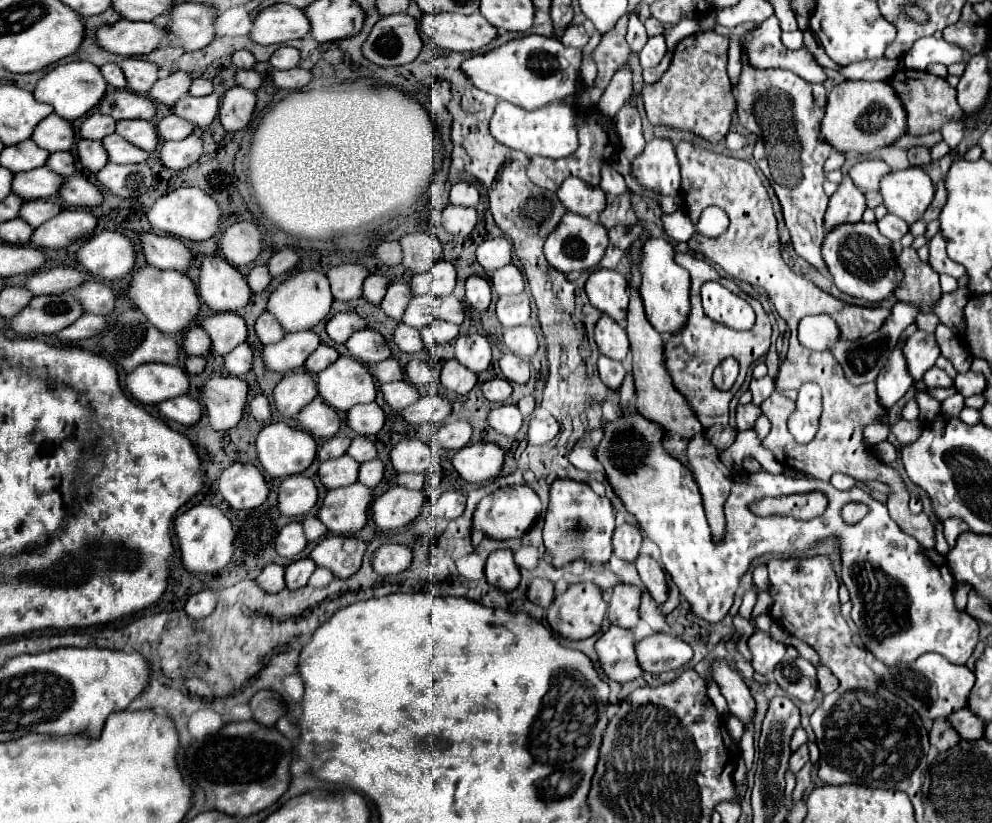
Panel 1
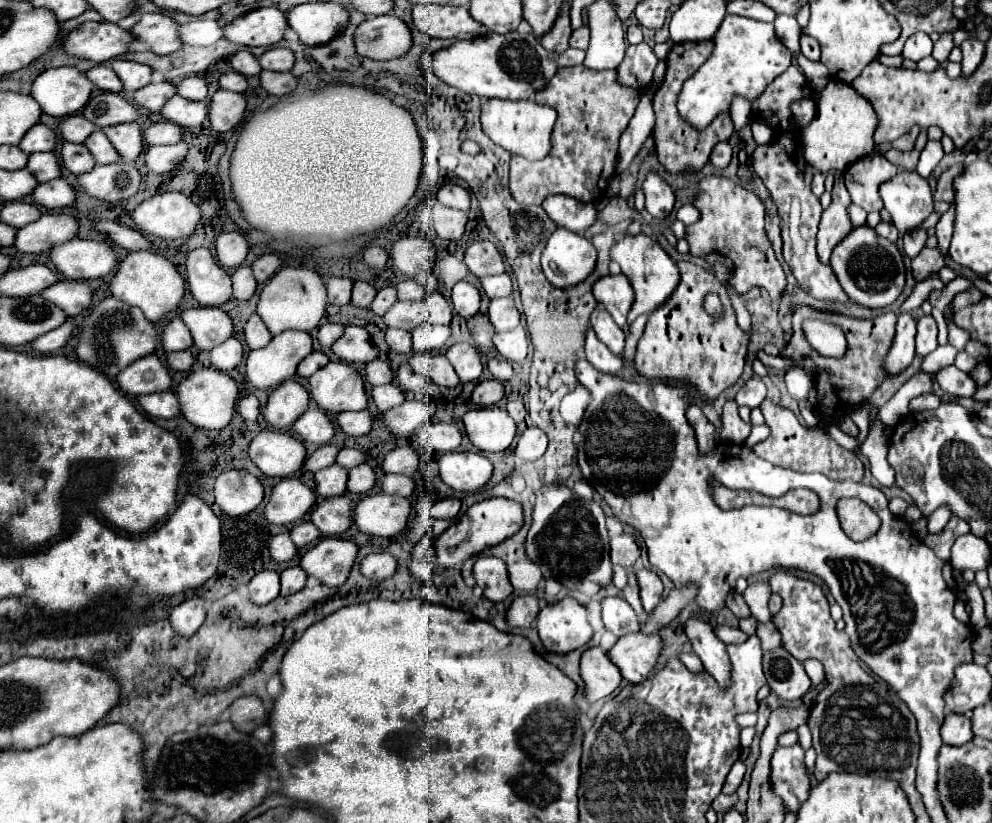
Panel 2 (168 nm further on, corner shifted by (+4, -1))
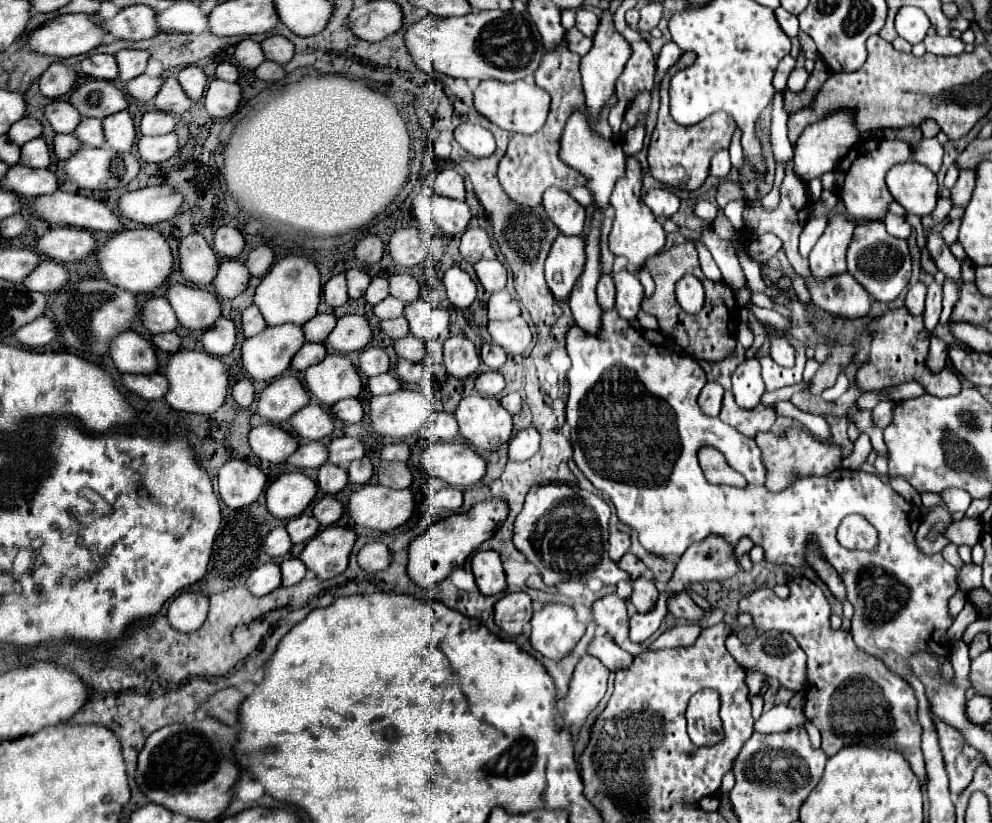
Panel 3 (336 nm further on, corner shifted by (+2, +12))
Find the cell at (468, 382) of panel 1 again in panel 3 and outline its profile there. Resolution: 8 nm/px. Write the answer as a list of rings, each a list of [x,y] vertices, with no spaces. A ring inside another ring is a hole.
[[[408,335],[408,337],[400,339],[400,341],[396,341],[394,347],[396,347],[398,357],[408,359],[408,361],[422,361],[426,357],[426,353],[428,353],[426,343],[416,339],[414,335]]]

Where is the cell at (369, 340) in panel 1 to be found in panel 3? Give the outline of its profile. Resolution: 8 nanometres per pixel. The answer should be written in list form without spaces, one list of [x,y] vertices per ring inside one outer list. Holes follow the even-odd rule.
[[[344,315],[330,333],[328,341],[338,353],[350,353],[364,349],[372,339],[372,329],[362,315]]]

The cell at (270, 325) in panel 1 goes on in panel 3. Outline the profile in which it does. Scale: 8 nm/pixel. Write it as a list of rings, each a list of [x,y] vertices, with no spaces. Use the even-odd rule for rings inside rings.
[[[250,305],[244,313],[242,313],[242,333],[246,335],[246,337],[254,337],[254,335],[258,335],[260,331],[264,331],[268,325],[266,325],[266,321],[264,321],[264,317],[262,317],[262,313],[258,311],[258,307],[256,305]]]

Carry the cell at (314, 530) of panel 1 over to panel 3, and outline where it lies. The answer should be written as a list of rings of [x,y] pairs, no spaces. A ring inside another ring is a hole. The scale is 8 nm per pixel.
[[[302,513],[286,523],[286,531],[290,533],[292,543],[304,543],[304,541],[312,539],[318,533],[318,529],[320,529],[318,519],[308,513]]]

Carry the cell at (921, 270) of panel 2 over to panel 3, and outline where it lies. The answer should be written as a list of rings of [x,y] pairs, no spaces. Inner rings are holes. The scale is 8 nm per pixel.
[[[960,219],[948,223],[948,225],[940,231],[940,235],[942,235],[942,239],[944,239],[944,243],[946,243],[948,247],[952,247],[952,245],[956,243],[956,239],[958,239],[958,227],[960,227]]]

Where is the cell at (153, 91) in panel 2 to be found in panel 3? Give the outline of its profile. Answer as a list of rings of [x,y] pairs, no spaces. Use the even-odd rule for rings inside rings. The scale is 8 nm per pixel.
[[[138,75],[136,79],[126,83],[126,91],[138,99],[138,101],[152,101],[156,93],[160,91],[164,83],[164,77],[148,77],[148,75]]]

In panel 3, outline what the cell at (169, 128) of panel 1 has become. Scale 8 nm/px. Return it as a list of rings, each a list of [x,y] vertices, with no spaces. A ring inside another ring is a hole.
[[[164,111],[146,113],[140,121],[140,133],[142,135],[166,135],[166,133],[174,131],[174,127],[176,127],[174,115],[164,113]]]

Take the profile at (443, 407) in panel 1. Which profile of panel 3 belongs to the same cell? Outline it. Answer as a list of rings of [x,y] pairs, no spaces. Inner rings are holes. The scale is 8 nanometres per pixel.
[[[400,389],[392,395],[372,397],[370,419],[374,431],[384,437],[410,437],[432,415],[434,407],[428,397],[418,391]]]

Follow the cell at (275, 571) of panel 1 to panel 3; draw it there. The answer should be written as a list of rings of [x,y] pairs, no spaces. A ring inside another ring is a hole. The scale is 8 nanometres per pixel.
[[[264,563],[252,571],[252,575],[246,581],[246,587],[252,595],[262,597],[276,587],[280,587],[280,565],[278,563]]]

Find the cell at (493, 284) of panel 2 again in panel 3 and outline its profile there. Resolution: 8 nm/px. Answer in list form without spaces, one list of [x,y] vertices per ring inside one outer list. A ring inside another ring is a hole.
[[[494,259],[494,261],[480,261],[474,265],[478,281],[482,283],[482,287],[492,293],[492,291],[502,291],[506,287],[506,279],[508,279],[508,271],[506,267]]]

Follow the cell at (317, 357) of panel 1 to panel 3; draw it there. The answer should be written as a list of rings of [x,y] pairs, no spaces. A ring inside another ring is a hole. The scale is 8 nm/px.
[[[306,343],[292,359],[292,367],[296,371],[306,371],[310,365],[320,363],[326,357],[326,349],[322,343]]]

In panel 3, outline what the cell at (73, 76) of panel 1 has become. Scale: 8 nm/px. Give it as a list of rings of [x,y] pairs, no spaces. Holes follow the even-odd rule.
[[[52,63],[40,77],[40,93],[58,99],[76,87],[78,73],[64,63]]]

